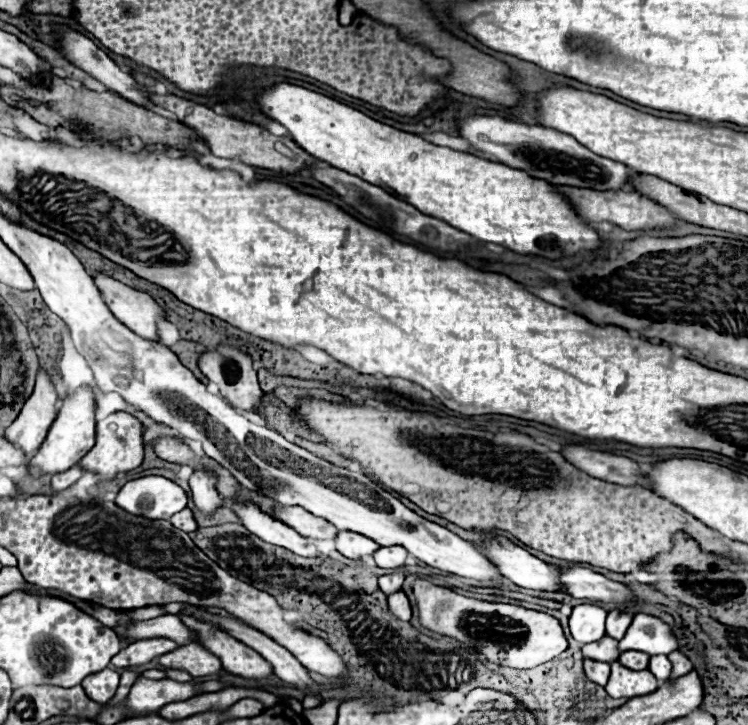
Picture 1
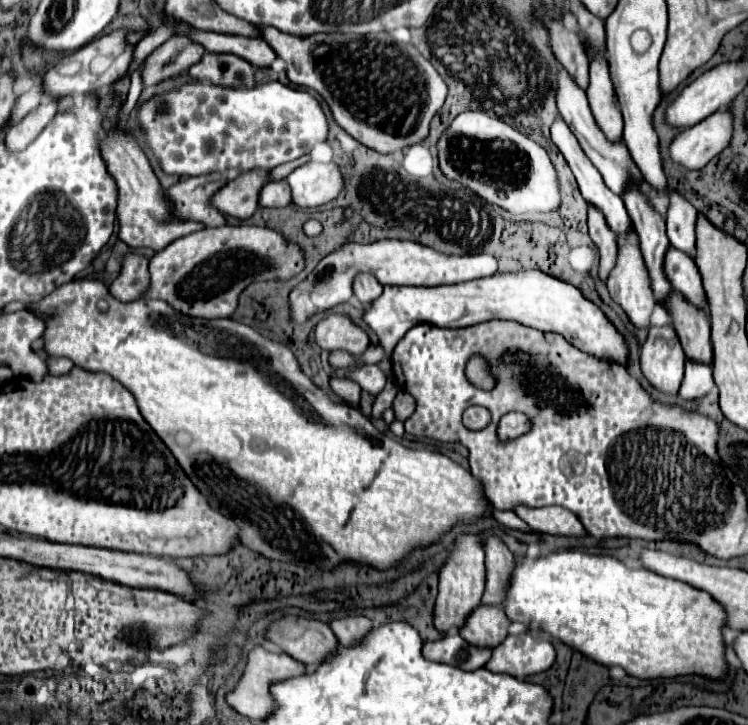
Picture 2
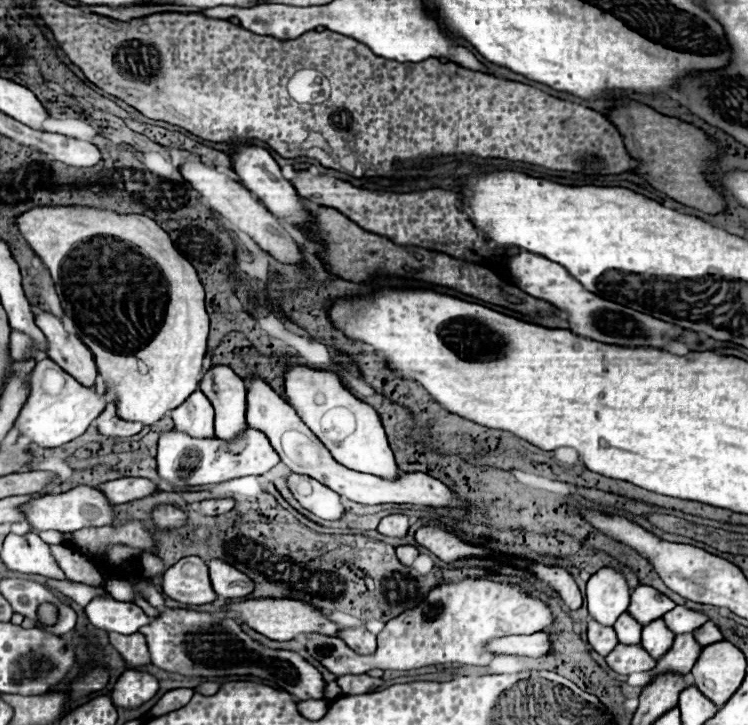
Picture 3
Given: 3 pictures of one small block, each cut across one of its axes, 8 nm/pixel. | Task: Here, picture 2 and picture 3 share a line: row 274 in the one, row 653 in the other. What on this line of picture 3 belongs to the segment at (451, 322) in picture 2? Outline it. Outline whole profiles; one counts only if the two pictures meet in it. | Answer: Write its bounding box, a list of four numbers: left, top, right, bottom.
[486,632,550,658]

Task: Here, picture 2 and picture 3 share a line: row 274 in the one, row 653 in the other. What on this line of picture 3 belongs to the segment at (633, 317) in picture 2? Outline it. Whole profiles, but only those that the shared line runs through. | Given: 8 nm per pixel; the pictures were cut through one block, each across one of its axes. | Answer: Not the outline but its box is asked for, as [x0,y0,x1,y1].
[606,644,656,674]

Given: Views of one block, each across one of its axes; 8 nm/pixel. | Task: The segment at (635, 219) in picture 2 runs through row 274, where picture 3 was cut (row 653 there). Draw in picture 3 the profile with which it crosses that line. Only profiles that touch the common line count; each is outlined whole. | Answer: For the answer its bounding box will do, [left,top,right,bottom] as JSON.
[642,618,674,658]

